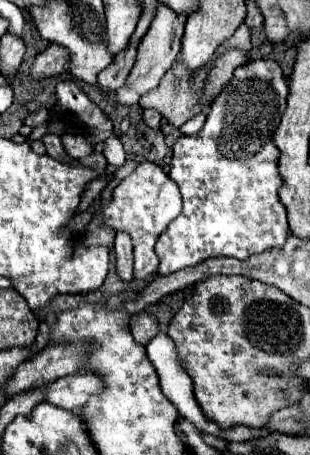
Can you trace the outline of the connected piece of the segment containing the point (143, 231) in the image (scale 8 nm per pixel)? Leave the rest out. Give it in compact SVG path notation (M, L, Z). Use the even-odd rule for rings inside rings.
M142 161L128 177L124 178L113 190L111 204L103 204L101 216L105 218L105 224L113 230L125 230L133 240L133 274L135 278L147 278L157 272L159 258L153 250L159 234L169 226L171 220L175 220L181 214L181 192L177 184L165 174L165 170L159 164L151 164L150 161ZM133 176L139 178L139 188L133 184Z

